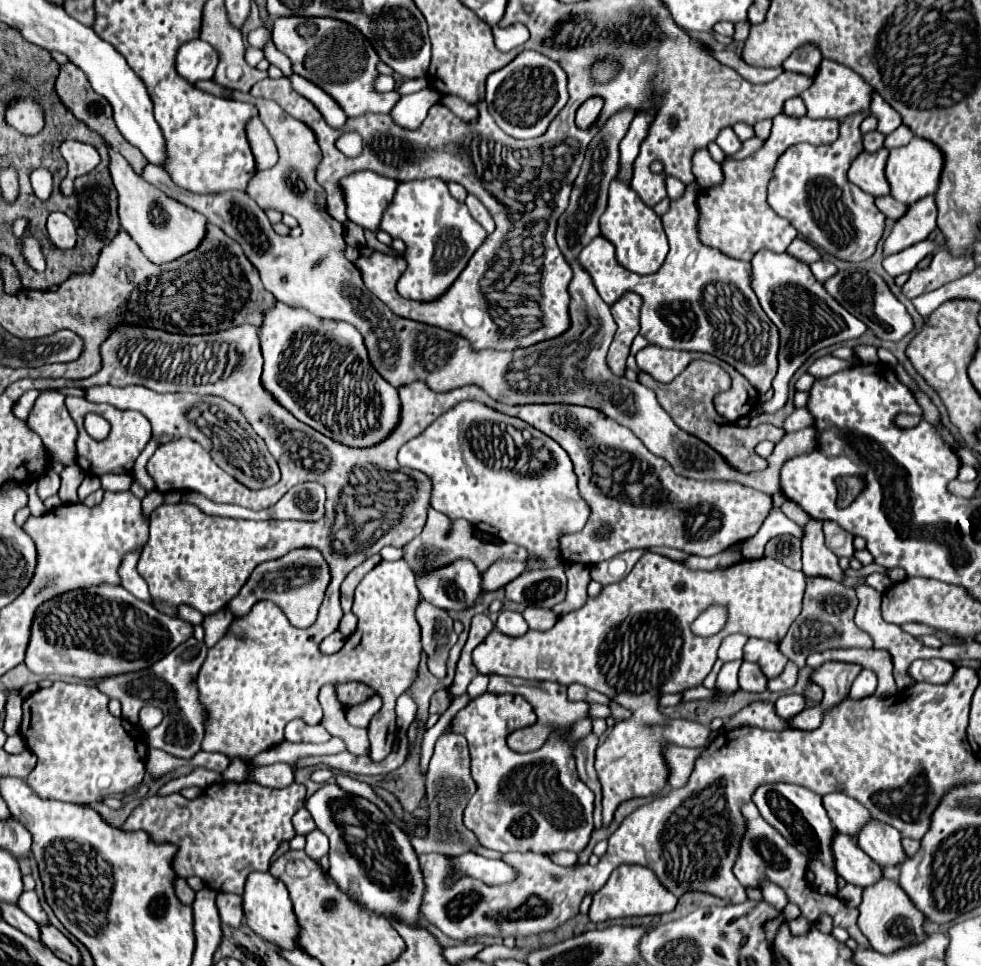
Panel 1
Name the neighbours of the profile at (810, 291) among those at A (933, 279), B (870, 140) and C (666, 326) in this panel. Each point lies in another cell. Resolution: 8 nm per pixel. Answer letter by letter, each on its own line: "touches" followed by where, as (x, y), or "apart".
A: apart
B: apart
C: touches (770, 320)

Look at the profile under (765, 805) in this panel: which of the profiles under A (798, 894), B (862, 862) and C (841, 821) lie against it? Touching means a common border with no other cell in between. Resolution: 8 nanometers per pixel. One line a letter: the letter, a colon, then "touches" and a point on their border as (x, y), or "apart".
A: touches (779, 832)
B: touches (833, 850)
C: touches (828, 815)

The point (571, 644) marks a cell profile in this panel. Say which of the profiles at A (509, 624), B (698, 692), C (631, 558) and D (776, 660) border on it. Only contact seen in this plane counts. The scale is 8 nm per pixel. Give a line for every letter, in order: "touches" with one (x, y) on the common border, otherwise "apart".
A: touches (507, 634)
B: touches (692, 687)
C: touches (636, 562)
D: touches (764, 638)

